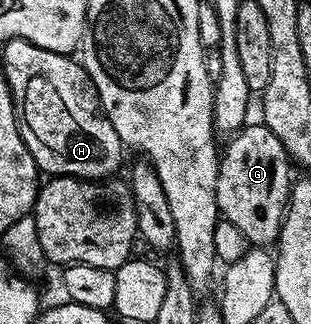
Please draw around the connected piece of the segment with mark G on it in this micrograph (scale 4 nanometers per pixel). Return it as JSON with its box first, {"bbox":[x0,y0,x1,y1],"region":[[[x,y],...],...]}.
{"bbox":[217,125,293,248],"region":[[[244,125],[221,150],[217,176],[219,213],[237,228],[255,248],[271,248],[279,241],[283,215],[291,200],[293,185],[292,163],[287,150],[277,136],[265,125]]]}

